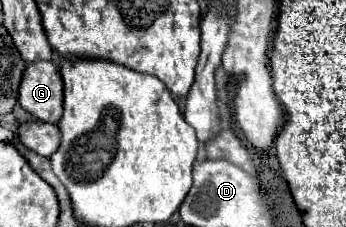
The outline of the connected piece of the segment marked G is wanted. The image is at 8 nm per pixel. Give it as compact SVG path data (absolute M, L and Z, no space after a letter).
M52 60L26 64L18 88L20 106L42 122L56 124L62 114L62 76Z

